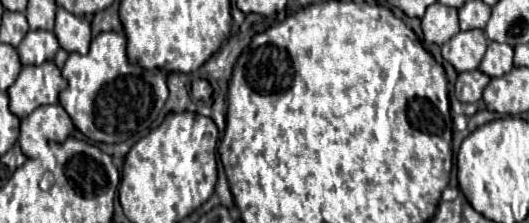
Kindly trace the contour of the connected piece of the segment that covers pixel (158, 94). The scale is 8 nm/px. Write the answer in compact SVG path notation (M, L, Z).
M100 33L92 39L88 55L70 53L68 61L62 69L62 77L68 81L68 87L60 93L60 105L70 115L72 123L78 131L82 131L88 139L100 141L100 143L122 143L132 137L144 137L150 133L150 125L156 123L166 99L168 99L168 87L166 87L166 75L160 69L148 71L144 67L132 65L126 59L126 37L122 33Z

